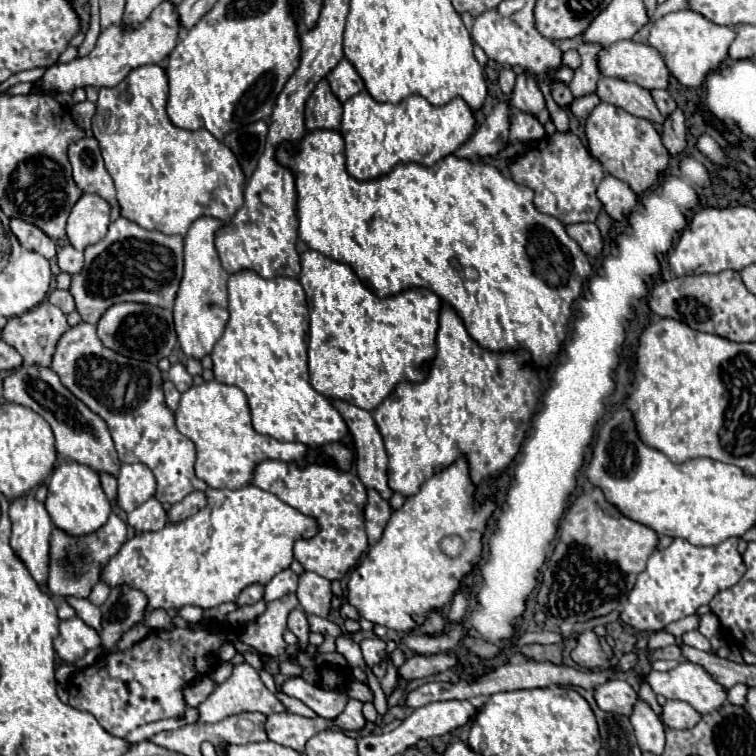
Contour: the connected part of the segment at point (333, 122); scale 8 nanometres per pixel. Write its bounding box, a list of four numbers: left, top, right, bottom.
[306,80,342,132]

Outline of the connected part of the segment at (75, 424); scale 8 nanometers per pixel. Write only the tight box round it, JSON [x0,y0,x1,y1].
[4,364,120,474]

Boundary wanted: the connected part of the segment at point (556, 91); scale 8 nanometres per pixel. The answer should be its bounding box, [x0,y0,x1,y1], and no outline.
[552,80,574,108]

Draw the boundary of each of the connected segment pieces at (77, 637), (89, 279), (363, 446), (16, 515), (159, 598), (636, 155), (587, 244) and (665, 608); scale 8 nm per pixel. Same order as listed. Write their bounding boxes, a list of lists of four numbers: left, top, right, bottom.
[[54,618,100,664],[70,218,184,324],[330,400,392,500],[8,496,54,588],[100,486,316,614],[584,102,670,194],[566,222,602,256],[620,538,746,632]]

